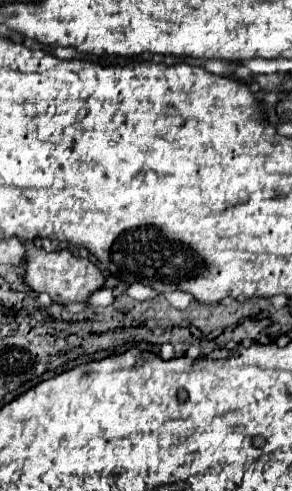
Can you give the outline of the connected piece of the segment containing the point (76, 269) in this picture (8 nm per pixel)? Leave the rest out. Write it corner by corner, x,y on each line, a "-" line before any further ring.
25,244
27,248
27,262
25,262
25,284
33,292
47,292
53,302
57,304
69,304
69,302
83,302
87,304
89,296
103,288
105,276
103,272
89,262
87,258
73,256
69,250
59,250
59,252
45,252
41,248
35,248
33,244

